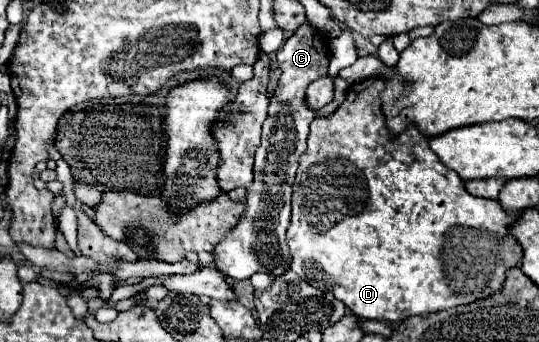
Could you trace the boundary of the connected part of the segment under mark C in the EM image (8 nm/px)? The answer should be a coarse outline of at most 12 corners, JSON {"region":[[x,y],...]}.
{"region":[[307,22],[277,52],[253,184],[217,242],[233,280],[281,276],[291,184],[327,76],[327,38]]}

